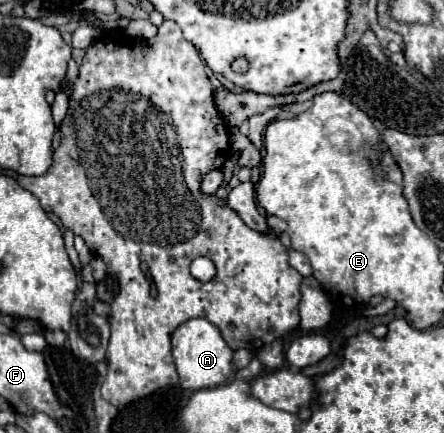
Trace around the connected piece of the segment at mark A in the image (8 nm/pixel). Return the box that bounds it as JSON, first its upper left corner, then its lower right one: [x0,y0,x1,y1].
[172,318,232,390]

